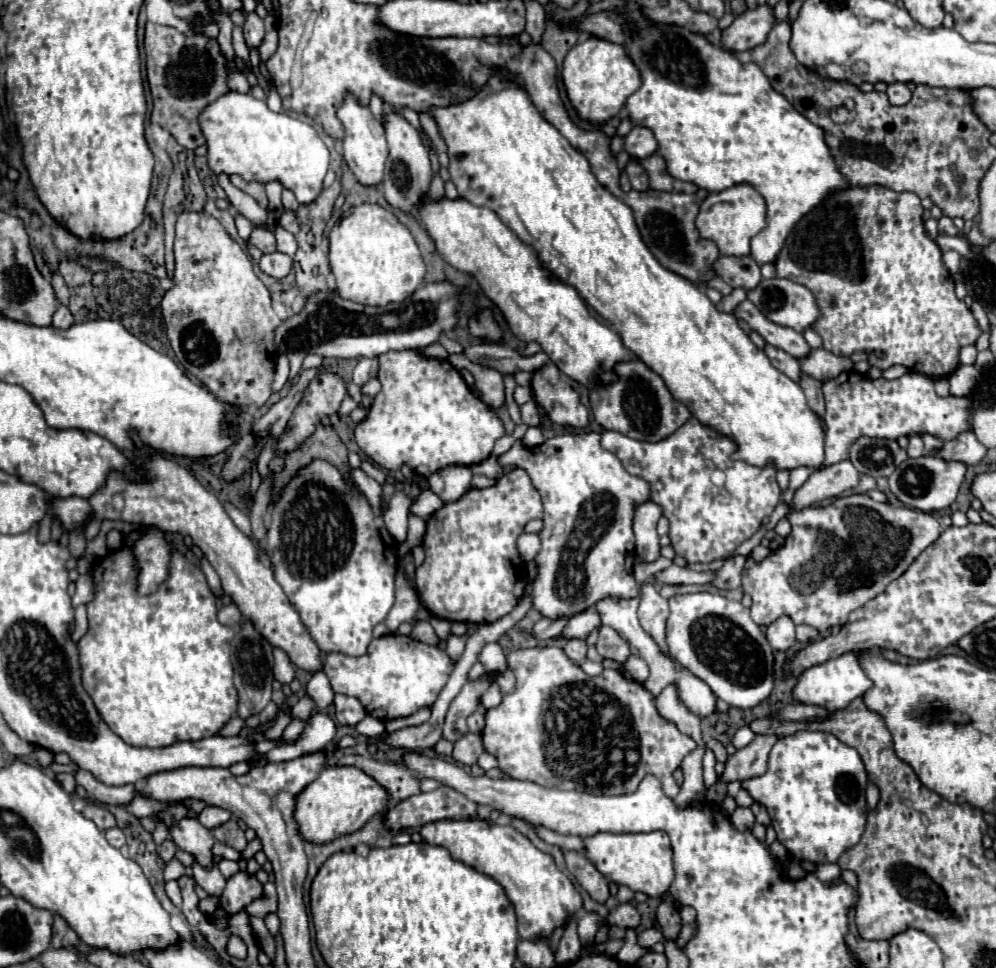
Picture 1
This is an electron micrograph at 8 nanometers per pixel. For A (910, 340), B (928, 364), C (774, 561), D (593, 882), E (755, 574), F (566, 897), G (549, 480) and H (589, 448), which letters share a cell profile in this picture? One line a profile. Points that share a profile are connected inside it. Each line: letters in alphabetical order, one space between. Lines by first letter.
A B
C E
D
F
G H

